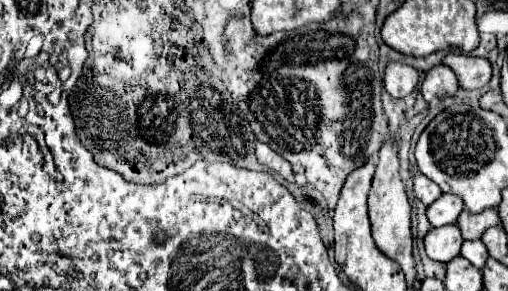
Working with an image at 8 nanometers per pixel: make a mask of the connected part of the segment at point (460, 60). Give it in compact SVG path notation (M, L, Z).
M450 52L444 58L444 64L450 66L456 72L460 88L464 88L464 90L482 88L492 78L492 64L490 64L488 58L478 58L478 56L466 56L466 54Z

